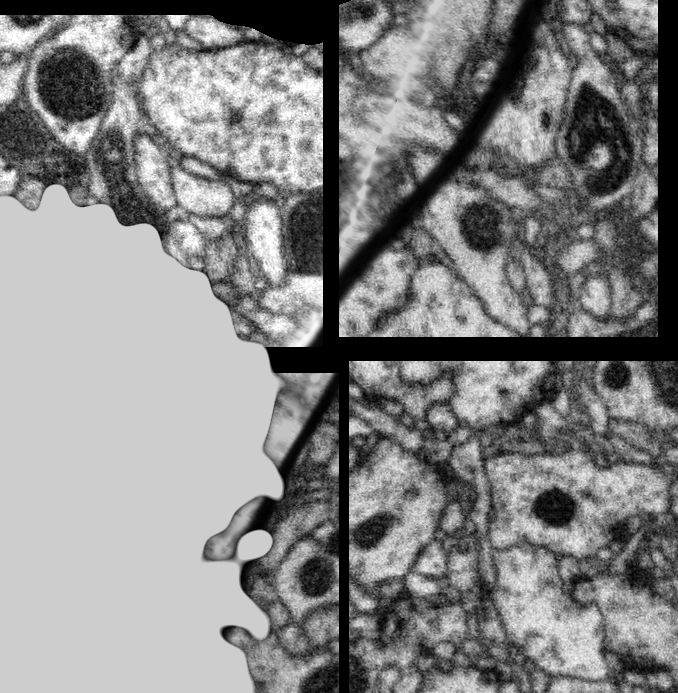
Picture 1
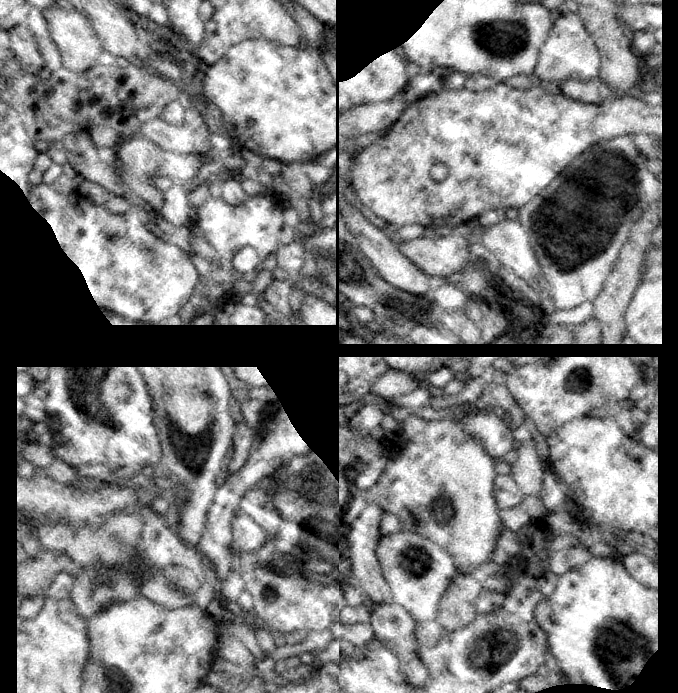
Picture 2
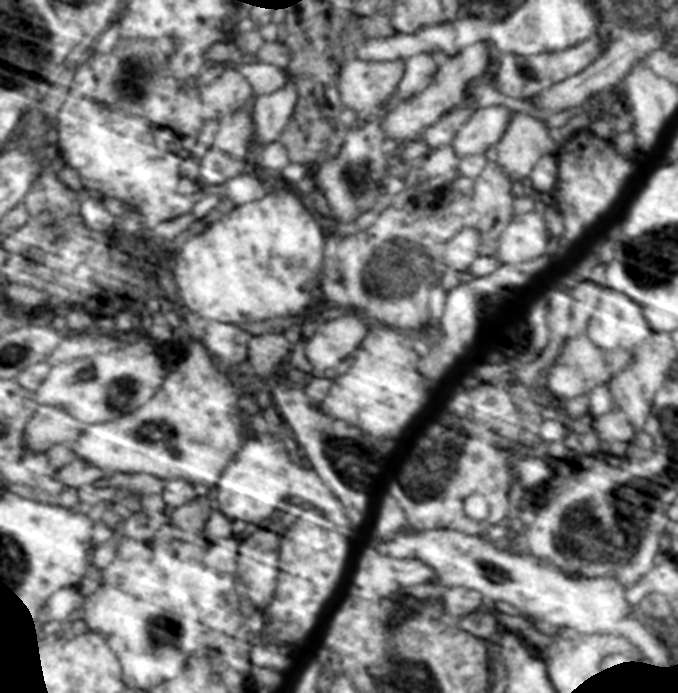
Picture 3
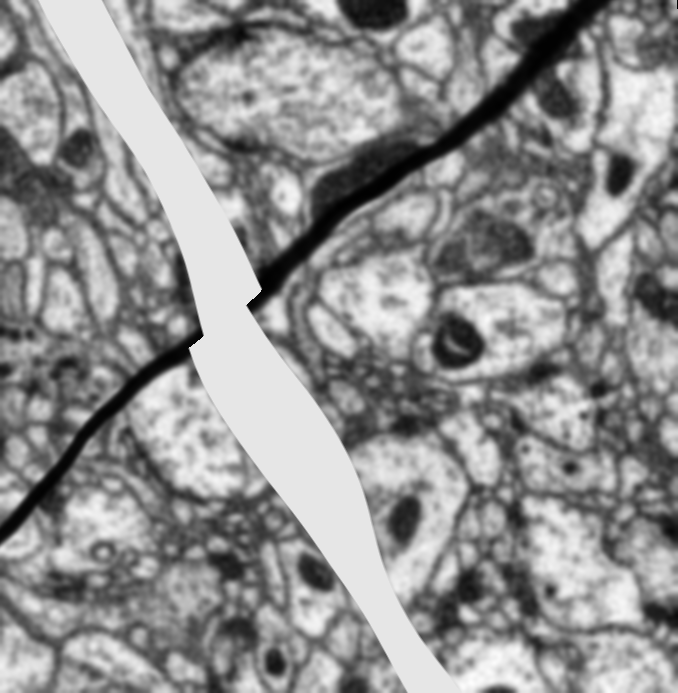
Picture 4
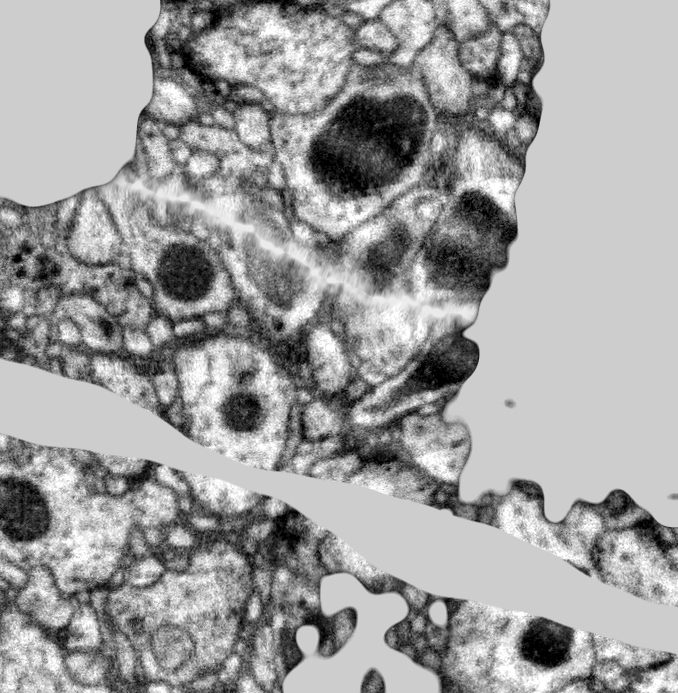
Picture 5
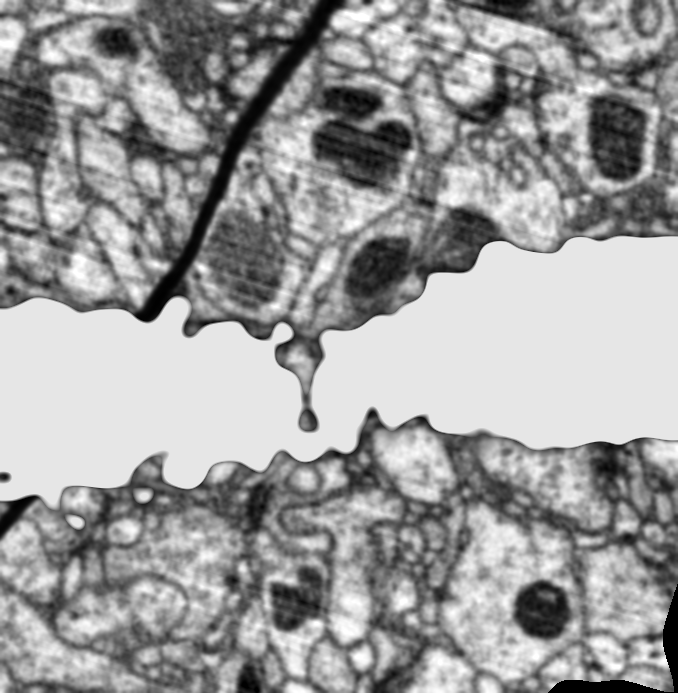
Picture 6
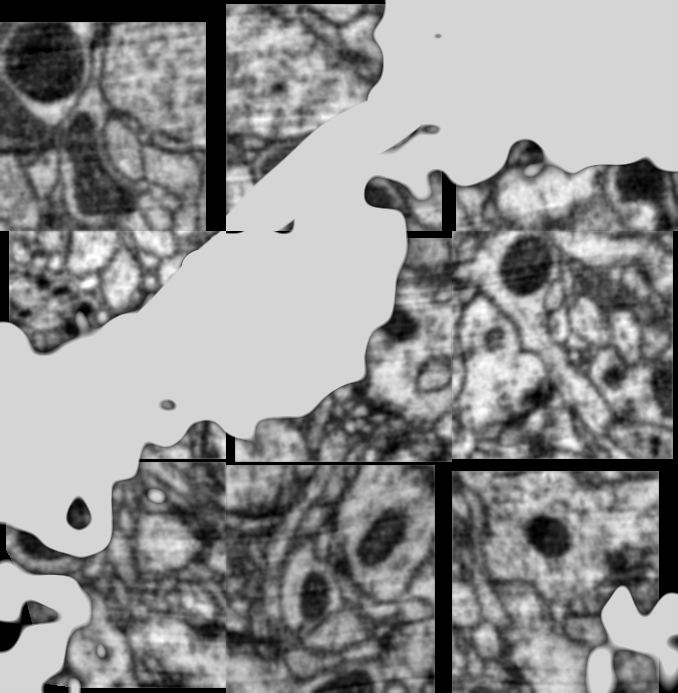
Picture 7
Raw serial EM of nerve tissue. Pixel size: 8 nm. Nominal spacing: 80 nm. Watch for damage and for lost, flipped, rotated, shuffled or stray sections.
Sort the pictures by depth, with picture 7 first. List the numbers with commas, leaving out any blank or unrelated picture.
7, 1, 2, 4, 3, 5, 6

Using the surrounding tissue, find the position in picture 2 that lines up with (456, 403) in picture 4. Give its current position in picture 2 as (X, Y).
(438, 393)

